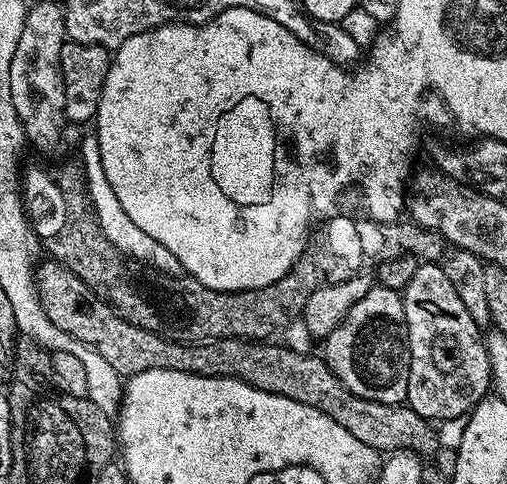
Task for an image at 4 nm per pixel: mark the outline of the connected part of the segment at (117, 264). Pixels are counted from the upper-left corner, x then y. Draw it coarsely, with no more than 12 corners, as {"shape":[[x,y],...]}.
{"shape":[[75,166],[22,171],[42,249],[171,342],[267,340],[364,273],[339,214],[273,284],[214,290],[126,258]]}

